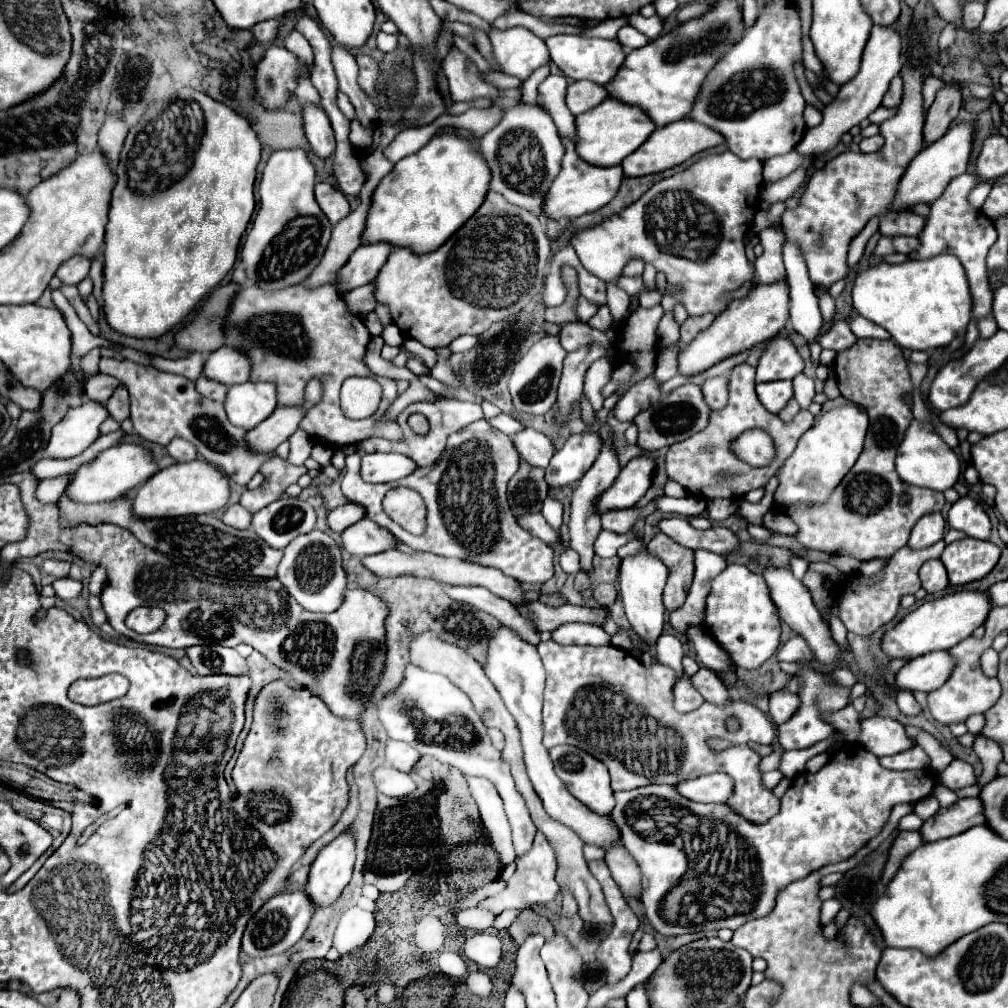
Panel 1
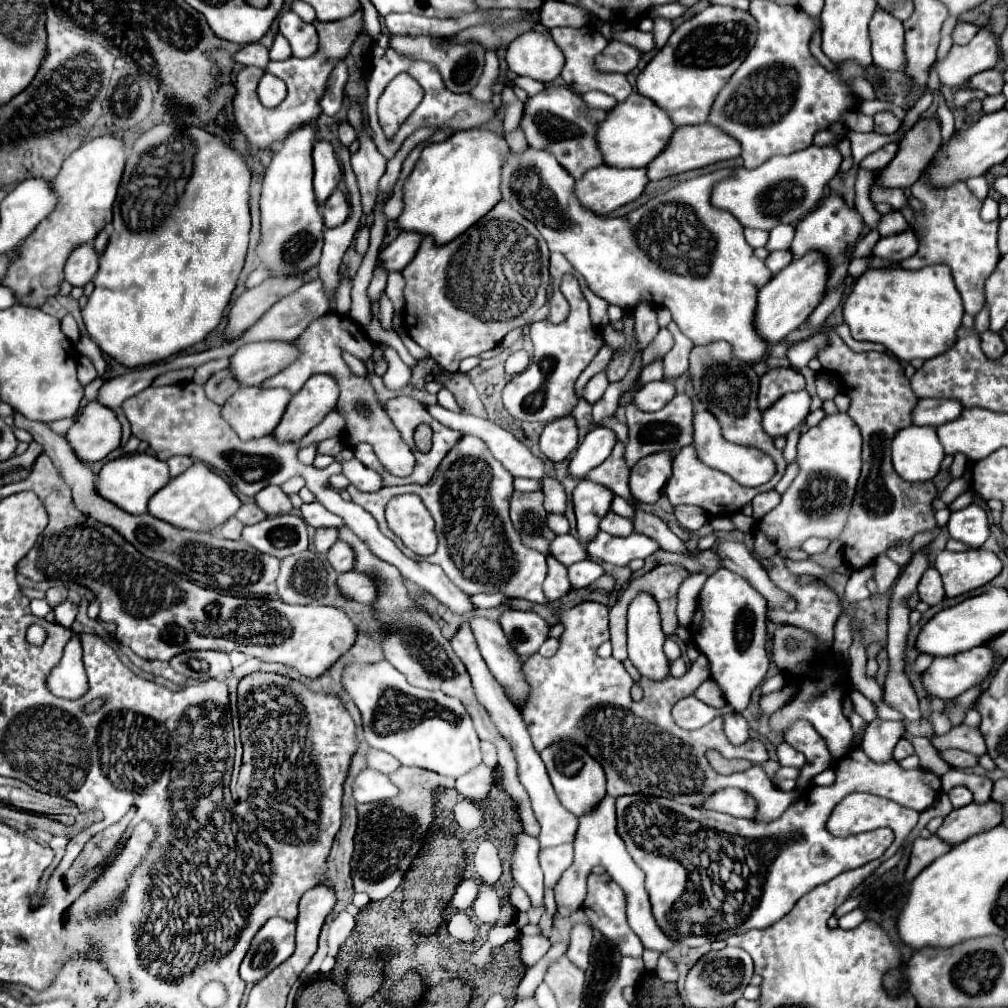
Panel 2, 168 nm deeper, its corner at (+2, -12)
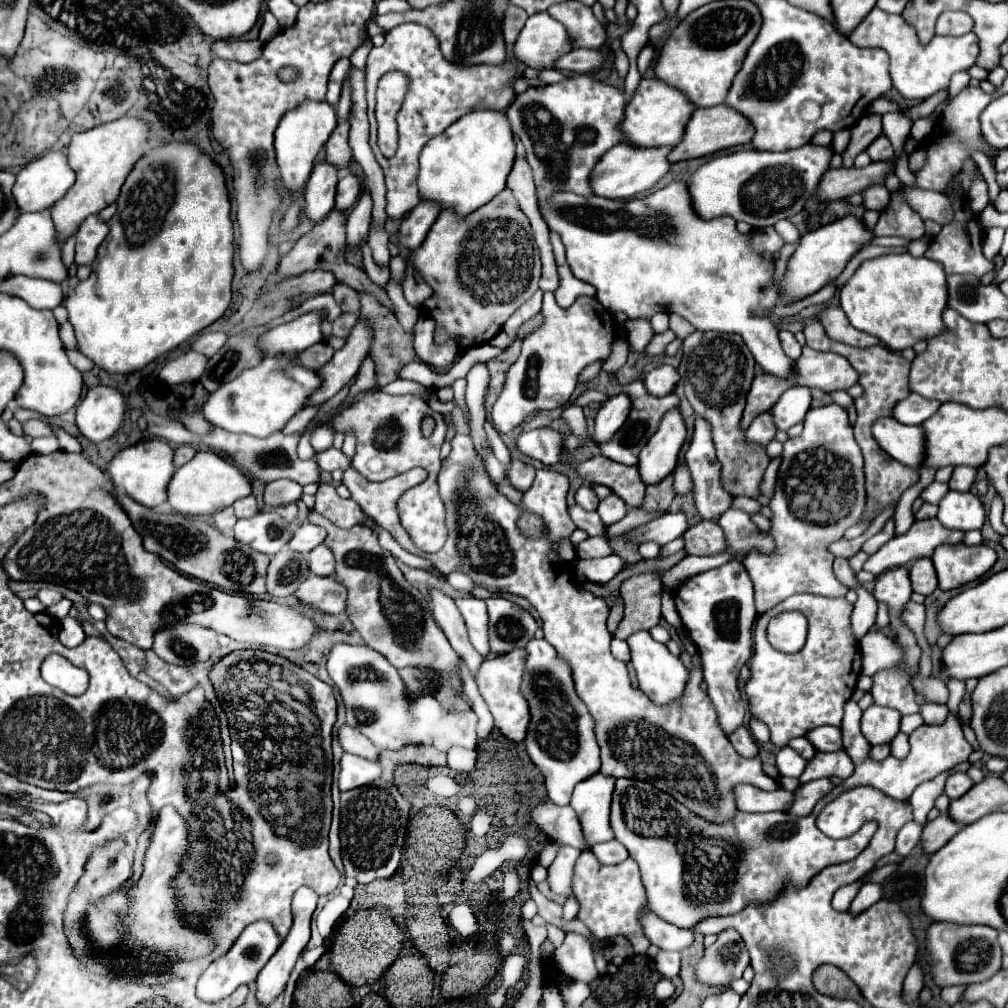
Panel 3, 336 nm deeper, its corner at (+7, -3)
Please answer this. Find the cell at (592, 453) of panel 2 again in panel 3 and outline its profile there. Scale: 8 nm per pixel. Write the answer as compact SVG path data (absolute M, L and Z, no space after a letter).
M625 393L609 397L603 403L603 407L597 411L595 435L593 435L595 443L601 445L603 441L609 441L615 435L615 431L625 423L629 411L631 411L631 403Z

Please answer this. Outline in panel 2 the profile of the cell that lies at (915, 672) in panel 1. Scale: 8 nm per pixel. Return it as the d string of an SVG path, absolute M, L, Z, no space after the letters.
M978 646L954 656L934 658L928 670L922 672L922 686L932 698L950 700L964 690L982 682L994 664L994 652L986 646Z

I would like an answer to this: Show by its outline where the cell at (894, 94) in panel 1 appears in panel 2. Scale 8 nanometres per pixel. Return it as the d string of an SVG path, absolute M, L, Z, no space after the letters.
M878 112L874 116L874 132L878 134L894 134L900 128L900 120L892 112Z

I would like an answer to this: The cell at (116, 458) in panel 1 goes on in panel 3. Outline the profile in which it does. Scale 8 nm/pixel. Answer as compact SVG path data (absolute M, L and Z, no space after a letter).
M147 439L121 449L107 465L107 473L117 489L129 493L137 503L145 507L157 507L167 501L167 485L175 473L173 447L161 439Z

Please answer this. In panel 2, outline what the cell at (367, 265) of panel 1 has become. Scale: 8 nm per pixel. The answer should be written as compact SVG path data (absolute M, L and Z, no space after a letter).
M400 232L398 238L392 240L378 254L382 256L382 264L386 264L386 272L400 272L416 254L418 244L420 244L420 234Z

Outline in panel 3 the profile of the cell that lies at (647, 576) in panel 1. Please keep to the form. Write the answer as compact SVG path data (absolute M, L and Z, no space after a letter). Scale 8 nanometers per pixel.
M637 631L627 639L629 647L631 647L631 663L637 671L637 679L639 679L639 689L655 703L655 705L669 705L677 699L683 697L685 693L685 685L689 681L689 671L685 669L685 665L681 663L679 657L671 655L669 649L663 643L657 643L649 631Z

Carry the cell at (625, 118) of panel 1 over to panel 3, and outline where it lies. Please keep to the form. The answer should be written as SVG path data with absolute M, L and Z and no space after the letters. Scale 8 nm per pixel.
M641 79L635 97L625 107L625 121L623 129L627 133L627 143L635 143L639 147L663 147L663 145L677 145L683 139L683 131L697 107L685 99L675 87L661 83L661 79Z

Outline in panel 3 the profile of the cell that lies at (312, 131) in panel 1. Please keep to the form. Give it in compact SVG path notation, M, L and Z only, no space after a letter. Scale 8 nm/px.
M321 161L315 165L303 191L303 199L305 199L303 215L309 221L319 223L333 211L337 181L339 181L337 169L333 165L329 165L327 161Z

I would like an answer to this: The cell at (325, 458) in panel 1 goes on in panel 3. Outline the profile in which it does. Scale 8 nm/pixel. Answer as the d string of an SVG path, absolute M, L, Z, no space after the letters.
M319 425L311 431L311 445L315 451L325 451L333 445L333 431L327 425Z

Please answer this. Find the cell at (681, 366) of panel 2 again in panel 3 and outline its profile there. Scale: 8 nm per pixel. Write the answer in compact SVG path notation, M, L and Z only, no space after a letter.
M671 313L671 325L669 325L669 327L677 333L679 339L685 339L687 335L691 335L691 333L695 331L695 327L693 327L685 317L681 317L681 315L677 315L677 313Z

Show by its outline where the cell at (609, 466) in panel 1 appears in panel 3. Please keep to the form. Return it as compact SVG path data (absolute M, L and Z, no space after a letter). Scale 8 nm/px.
M583 485L583 487L577 491L575 501L577 501L583 509L587 509L587 511L595 511L597 505L599 505L599 499L597 499L597 495L593 493L593 489L591 489L589 485Z

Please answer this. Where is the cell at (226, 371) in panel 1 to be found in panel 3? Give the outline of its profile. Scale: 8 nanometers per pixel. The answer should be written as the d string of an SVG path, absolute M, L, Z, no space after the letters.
M309 311L299 315L297 319L277 325L267 331L265 339L261 341L261 347L273 355L273 353L291 353L291 351L305 351L313 343L323 341L321 333L321 321L325 319L327 311Z

